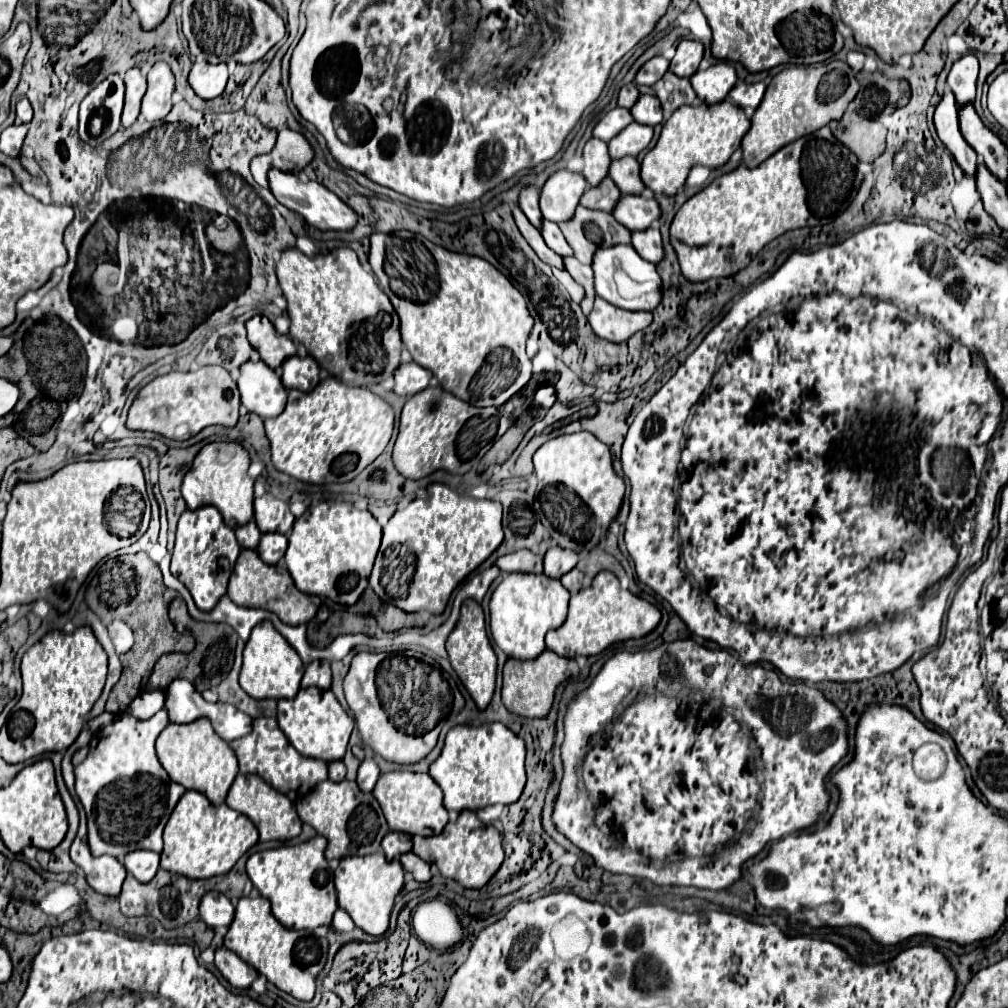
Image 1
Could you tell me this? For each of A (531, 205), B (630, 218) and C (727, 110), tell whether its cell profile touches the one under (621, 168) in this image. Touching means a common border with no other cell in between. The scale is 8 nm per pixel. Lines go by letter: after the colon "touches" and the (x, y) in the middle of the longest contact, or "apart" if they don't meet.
A: apart
B: touches (631, 193)
C: touches (640, 176)

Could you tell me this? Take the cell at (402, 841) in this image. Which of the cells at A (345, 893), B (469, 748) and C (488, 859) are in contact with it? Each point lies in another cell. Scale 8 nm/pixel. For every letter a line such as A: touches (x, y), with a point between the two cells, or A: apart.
A: touches (387, 858)
B: apart
C: touches (411, 843)

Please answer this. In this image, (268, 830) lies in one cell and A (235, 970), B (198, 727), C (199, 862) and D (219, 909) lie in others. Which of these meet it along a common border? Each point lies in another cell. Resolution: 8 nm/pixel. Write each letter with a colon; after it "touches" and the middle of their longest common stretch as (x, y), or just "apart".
A: apart
B: touches (230, 787)
C: touches (246, 816)
D: apart

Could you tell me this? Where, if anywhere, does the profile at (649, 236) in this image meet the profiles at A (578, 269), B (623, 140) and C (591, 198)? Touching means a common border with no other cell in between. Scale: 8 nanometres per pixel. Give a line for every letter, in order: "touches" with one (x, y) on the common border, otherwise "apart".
A: apart
B: apart
C: apart

